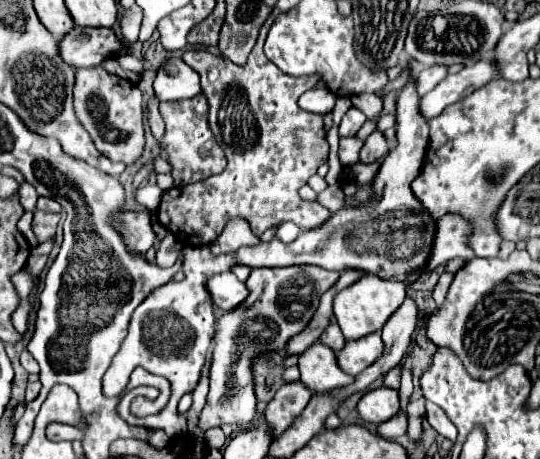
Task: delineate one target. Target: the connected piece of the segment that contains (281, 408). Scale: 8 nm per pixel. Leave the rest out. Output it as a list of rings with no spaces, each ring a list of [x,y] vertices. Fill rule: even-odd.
[[[289,382],[275,394],[275,400],[271,400],[265,412],[265,420],[269,424],[269,432],[273,440],[281,436],[289,428],[289,424],[293,424],[293,420],[307,406],[309,398],[311,392],[299,382]]]

